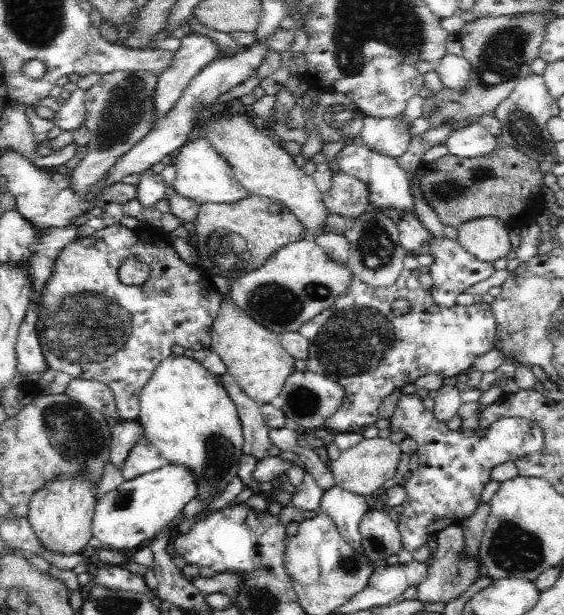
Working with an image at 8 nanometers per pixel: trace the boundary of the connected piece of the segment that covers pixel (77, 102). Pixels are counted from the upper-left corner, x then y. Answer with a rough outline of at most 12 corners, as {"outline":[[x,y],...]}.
{"outline":[[76,89],[60,100],[52,121],[64,131],[85,123],[86,91]]}

